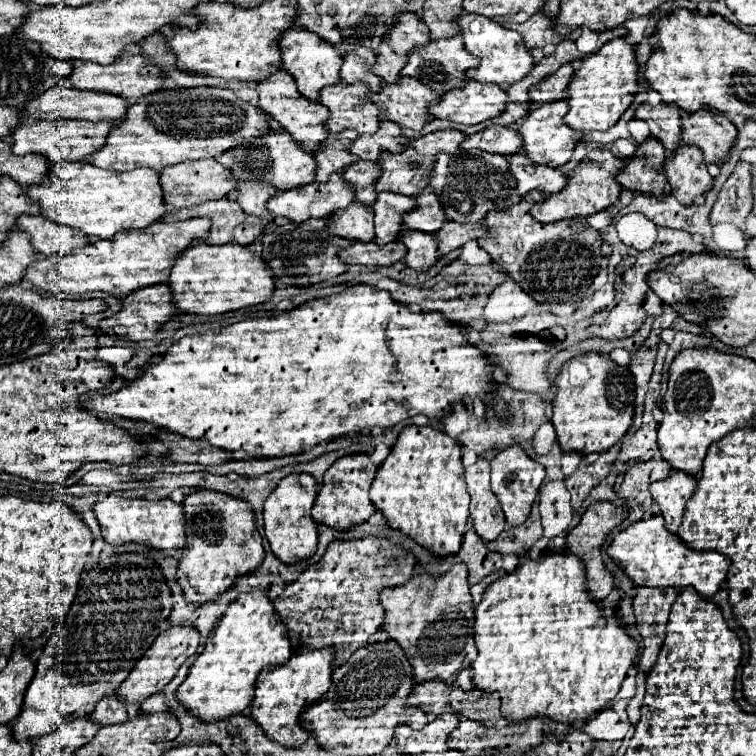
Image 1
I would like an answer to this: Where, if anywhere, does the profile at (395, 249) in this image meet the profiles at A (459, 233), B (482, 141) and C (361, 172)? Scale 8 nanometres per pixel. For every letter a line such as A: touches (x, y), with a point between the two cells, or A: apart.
A: apart
B: apart
C: apart

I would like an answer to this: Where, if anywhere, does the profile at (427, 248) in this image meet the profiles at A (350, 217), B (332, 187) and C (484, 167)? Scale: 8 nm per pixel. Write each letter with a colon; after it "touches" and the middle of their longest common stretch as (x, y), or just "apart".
A: apart
B: apart
C: apart

